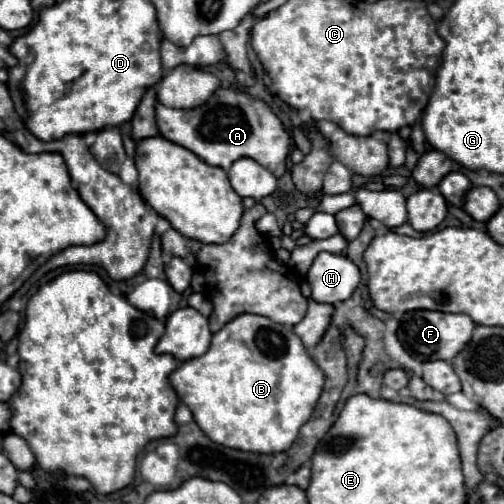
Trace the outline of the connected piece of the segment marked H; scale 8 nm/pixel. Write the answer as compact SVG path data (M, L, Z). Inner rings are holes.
M320 253L306 275L318 303L346 301L360 283L358 267L346 255Z

